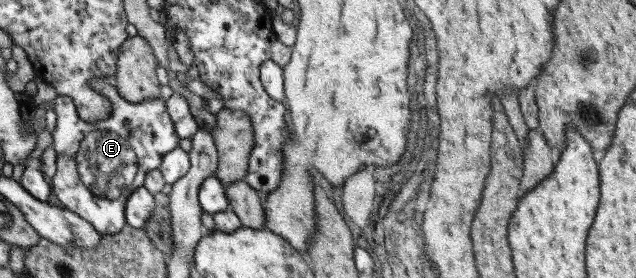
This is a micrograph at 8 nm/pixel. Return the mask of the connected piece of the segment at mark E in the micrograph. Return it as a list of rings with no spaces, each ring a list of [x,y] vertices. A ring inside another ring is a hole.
[[[92,77],[91,89],[106,97],[110,114],[104,121],[93,123],[82,120],[75,112],[73,100],[57,95],[52,101],[56,115],[52,132],[56,170],[49,179],[52,194],[65,210],[72,211],[100,235],[121,232],[125,226],[125,201],[131,191],[144,183],[145,175],[159,167],[165,153],[178,147],[179,138],[159,97],[129,103],[116,90],[113,78]]]

